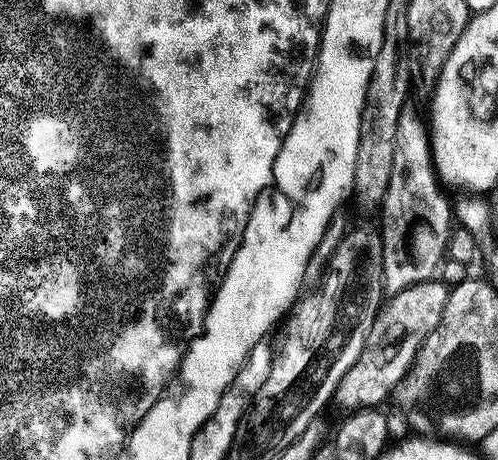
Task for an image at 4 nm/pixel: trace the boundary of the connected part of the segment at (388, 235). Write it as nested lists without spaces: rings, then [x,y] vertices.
[[[405,106],[398,118],[394,166],[390,166],[390,186],[386,188],[380,212],[378,235],[384,259],[383,291],[388,294],[431,281],[440,263],[446,260],[454,232],[454,208],[440,193],[442,184],[432,162],[429,125],[425,117],[424,120],[420,117],[419,110],[412,107]]]

